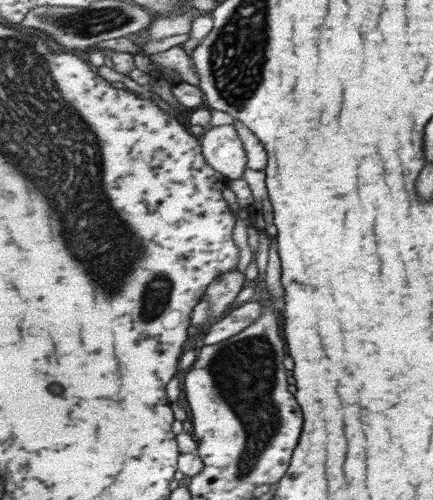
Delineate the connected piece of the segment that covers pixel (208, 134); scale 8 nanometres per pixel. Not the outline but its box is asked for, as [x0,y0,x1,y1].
[198,124,245,180]

